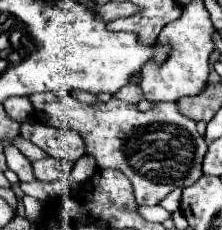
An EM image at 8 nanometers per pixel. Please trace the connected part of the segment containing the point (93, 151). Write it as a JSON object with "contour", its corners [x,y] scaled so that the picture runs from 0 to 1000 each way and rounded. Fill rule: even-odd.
{"contour":[[[153,409],[135,417],[162,496],[216,548],[297,548],[342,565],[387,617],[387,670],[423,678],[450,730],[523,730],[577,765],[604,809],[613,878],[631,896],[694,896],[775,817],[838,817],[910,765],[910,696],[928,661],[928,617],[883,565],[883,530],[820,504],[793,452],[748,452],[721,470],[703,452],[685,478],[622,487],[604,452],[495,426],[486,443],[369,452],[306,409]]]}

